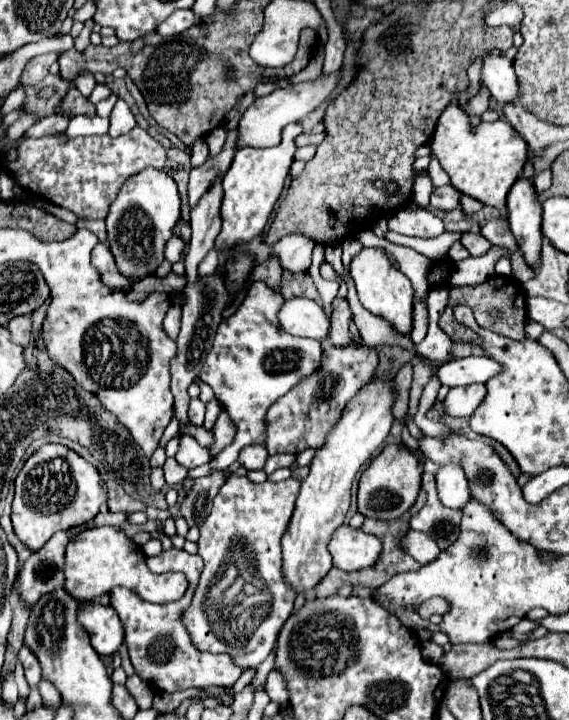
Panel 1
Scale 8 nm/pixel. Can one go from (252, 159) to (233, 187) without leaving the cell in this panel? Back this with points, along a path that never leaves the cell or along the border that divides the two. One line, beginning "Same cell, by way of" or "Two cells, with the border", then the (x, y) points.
Same cell, by way of (236, 188)

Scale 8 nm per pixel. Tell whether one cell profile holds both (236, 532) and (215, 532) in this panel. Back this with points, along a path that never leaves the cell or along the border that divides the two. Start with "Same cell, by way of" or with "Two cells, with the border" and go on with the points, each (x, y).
Same cell, by way of (226, 532)

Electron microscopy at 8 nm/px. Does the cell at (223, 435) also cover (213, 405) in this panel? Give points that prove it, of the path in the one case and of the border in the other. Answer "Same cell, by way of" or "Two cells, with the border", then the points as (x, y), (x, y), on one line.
Two cells, with the border (211, 431), (212, 428), (214, 428), (214, 424), (216, 424), (216, 418), (218, 418), (220, 412), (222, 412), (223, 409)

